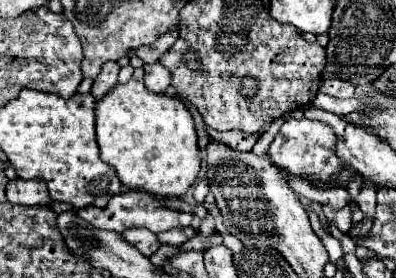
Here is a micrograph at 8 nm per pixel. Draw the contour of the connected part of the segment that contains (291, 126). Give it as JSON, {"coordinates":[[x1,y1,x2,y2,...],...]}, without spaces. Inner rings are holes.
{"coordinates":[[288,118,280,132,276,134,274,142,270,144,270,158,276,166,286,168,294,176,304,176,312,178,312,186,320,190,330,190,334,188,334,182,338,180,338,170,342,170,342,160,334,152,334,142,336,134,334,128,326,126,324,122,314,122,308,118]]}

